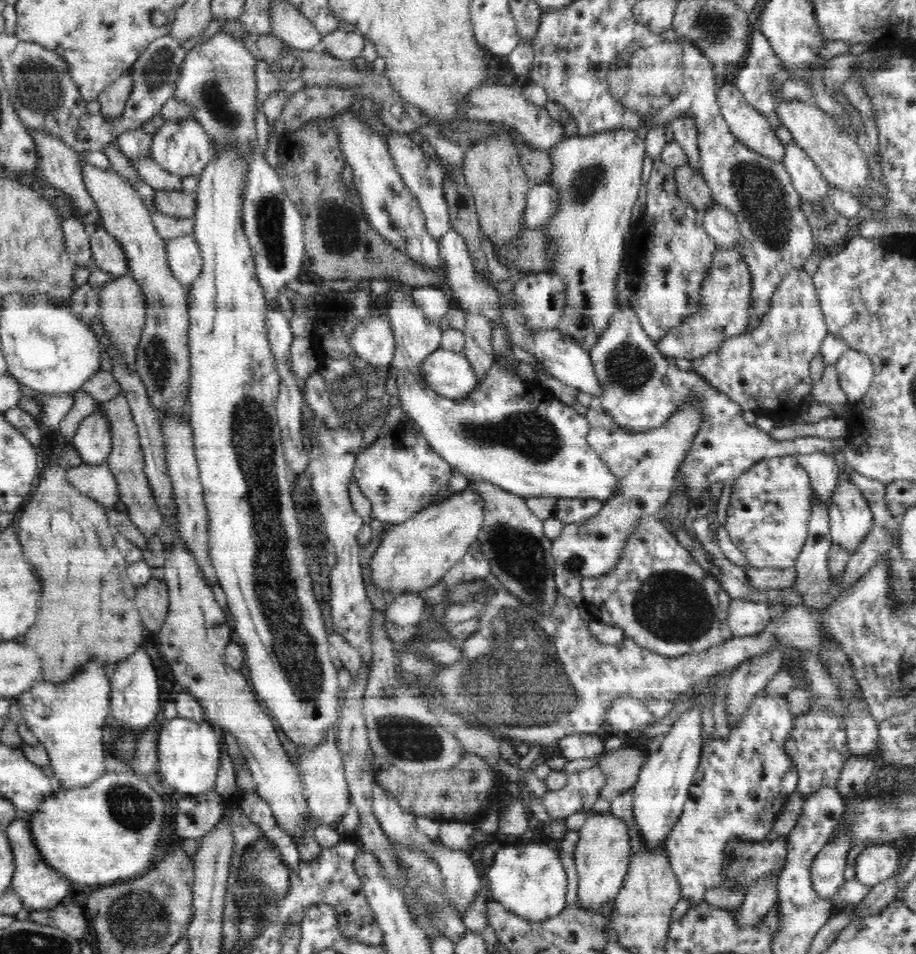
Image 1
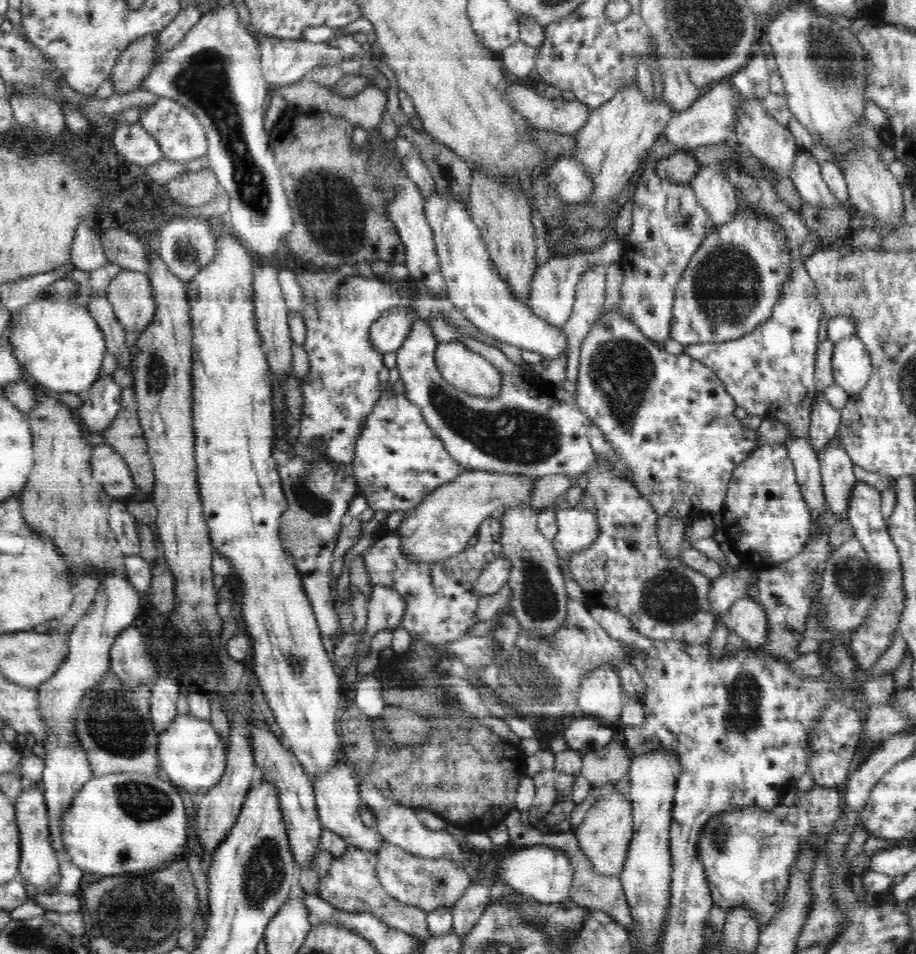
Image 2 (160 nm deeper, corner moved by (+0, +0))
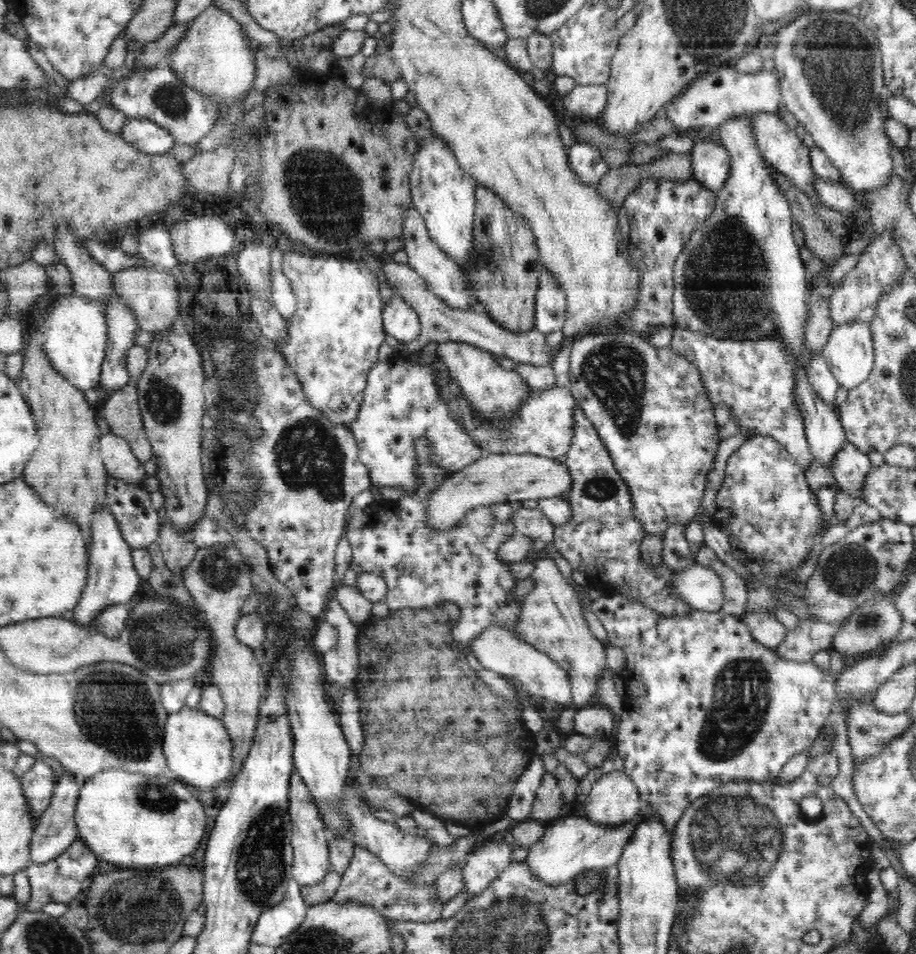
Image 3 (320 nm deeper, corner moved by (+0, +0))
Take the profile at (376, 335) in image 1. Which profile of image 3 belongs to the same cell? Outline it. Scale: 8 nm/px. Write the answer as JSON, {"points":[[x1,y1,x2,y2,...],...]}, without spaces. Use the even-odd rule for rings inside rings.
{"points":[[394,296,387,304,383,309,382,322,385,334,394,337,400,346,420,337,418,313,402,297]]}

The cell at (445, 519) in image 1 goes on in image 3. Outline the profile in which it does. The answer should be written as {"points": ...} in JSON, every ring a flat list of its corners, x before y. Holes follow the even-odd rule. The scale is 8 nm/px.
{"points":[[532,453,492,454,479,458,476,462,461,468,459,472,449,478,430,496,428,510,426,510,426,526,443,531,458,526,458,521,470,510,479,506,494,504,495,502,514,502,523,500,551,499,570,493,573,481,564,460,544,457]]}

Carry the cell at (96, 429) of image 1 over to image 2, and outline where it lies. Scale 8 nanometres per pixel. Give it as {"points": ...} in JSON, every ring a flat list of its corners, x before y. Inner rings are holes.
{"points":[[113,374,100,376,94,385,80,393,83,406,77,416,88,434,103,434,104,429,110,428,112,420,120,412,122,388,114,379]]}

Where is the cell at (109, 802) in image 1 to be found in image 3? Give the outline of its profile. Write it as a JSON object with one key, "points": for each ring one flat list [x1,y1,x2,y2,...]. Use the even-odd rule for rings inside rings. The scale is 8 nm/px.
{"points":[[108,769,95,774,80,787,74,814,78,838,85,842,99,861,112,863,115,868,136,869,176,864,184,856,190,857,206,834,208,818,200,800,194,797,190,785,168,774,148,776,120,769]]}

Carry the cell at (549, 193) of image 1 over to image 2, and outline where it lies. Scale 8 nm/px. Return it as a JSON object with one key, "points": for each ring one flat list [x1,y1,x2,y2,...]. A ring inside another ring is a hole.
{"points":[[574,157,558,158,548,172,548,183,564,203,584,203,594,192,594,181,588,177,582,161]]}

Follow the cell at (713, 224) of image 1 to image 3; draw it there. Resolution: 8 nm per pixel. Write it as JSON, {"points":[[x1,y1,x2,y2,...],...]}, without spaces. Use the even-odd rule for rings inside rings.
{"points":[[698,140,690,154,692,179,710,191,718,191,730,170,730,155,719,140]]}

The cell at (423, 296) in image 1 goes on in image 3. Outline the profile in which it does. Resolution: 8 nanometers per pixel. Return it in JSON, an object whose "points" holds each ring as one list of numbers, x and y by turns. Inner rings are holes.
{"points":[[297,251,283,254,281,273,290,280,297,298,297,307,296,312,285,320,288,340,276,343,276,347,302,382,307,400,331,422,350,427,358,418,370,368,379,361,378,350,386,338,378,277,363,261,335,258,332,255,324,258,322,254,303,254]]}

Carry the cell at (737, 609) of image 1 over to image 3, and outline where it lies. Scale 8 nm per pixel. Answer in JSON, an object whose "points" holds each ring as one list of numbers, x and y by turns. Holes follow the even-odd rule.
{"points":[[748,612,741,620,758,642,771,649,776,649,779,644,782,644,788,632,786,626,772,613]]}

